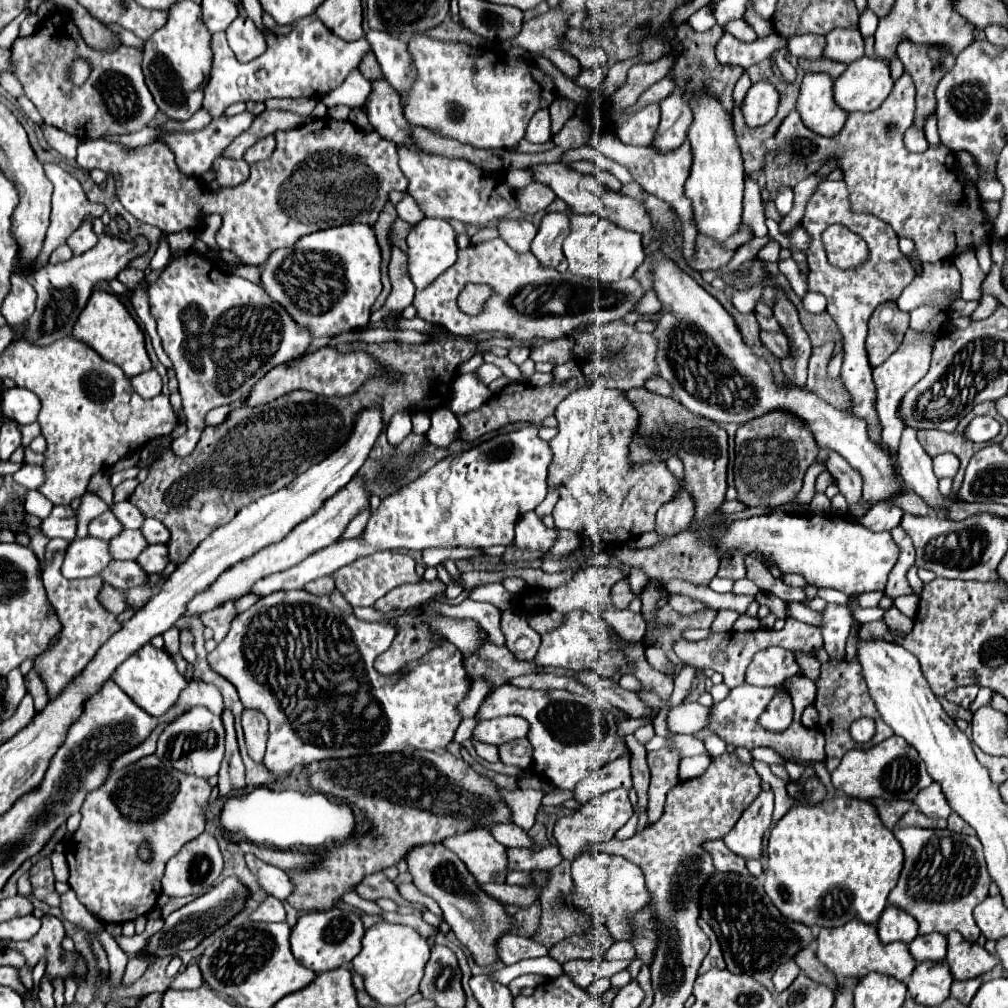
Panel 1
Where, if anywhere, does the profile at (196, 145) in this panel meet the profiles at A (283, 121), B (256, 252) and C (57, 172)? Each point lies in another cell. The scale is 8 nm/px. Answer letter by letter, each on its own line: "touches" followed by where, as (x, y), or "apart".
A: touches (238, 136)
B: touches (175, 161)
C: apart

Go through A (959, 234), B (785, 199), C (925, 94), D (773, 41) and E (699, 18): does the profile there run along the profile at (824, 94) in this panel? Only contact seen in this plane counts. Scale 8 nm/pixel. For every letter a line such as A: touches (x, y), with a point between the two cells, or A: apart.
A: touches (814, 131)
B: apart
C: apart
D: apart
E: apart

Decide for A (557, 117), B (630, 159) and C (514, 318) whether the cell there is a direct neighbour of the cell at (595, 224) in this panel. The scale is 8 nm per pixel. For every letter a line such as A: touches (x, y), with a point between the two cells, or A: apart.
A: apart
B: apart
C: touches (597, 280)

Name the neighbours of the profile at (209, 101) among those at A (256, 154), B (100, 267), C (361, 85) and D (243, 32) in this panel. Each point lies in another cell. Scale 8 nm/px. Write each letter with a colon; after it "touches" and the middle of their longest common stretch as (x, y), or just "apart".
A: apart
B: apart
C: touches (340, 84)
D: touches (234, 52)

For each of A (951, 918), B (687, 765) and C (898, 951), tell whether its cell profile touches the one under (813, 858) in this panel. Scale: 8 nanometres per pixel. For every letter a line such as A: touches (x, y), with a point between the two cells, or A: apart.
A: touches (901, 867)
B: apart
C: touches (846, 922)

